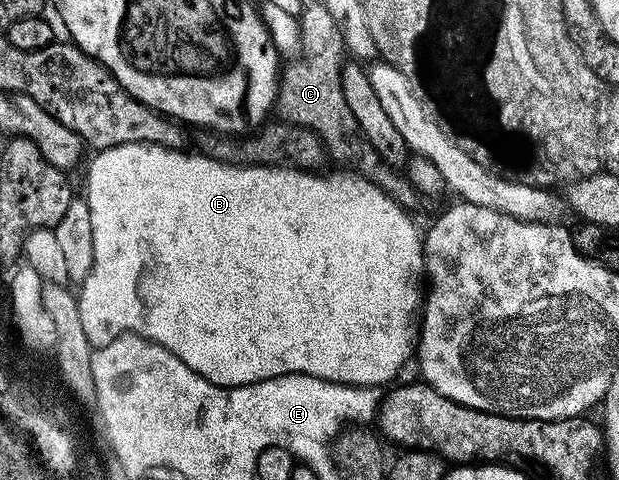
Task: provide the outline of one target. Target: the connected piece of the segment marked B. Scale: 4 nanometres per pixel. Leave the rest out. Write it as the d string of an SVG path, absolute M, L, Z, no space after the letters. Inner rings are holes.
M131 143L130 145L116 145L110 149L102 149L96 154L97 157L89 165L89 178L85 181L84 200L89 202L91 211L91 231L95 239L96 258L99 258L99 264L94 263L91 271L80 282L80 296L93 301L97 297L98 303L103 306L103 317L109 323L110 338L119 336L120 333L132 331L139 333L150 341L159 343L167 351L171 351L183 363L199 375L203 375L211 383L222 385L224 389L230 389L236 385L250 385L259 383L267 379L275 379L283 375L292 373L302 373L318 377L324 381L334 381L336 385L356 385L358 387L382 387L388 386L393 376L404 367L414 356L415 350L419 344L419 314L423 309L423 278L425 277L425 243L423 240L423 229L413 222L413 217L400 205L398 198L394 194L380 190L379 187L371 183L371 180L364 177L363 174L354 171L352 168L341 169L338 173L329 173L324 177L321 171L310 171L307 168L294 167L289 163L276 165L230 165L227 162L219 162L213 158L202 155L197 151L185 153L181 149L164 149L161 145L144 145L143 143ZM229 325L229 345L225 345L225 328Z

